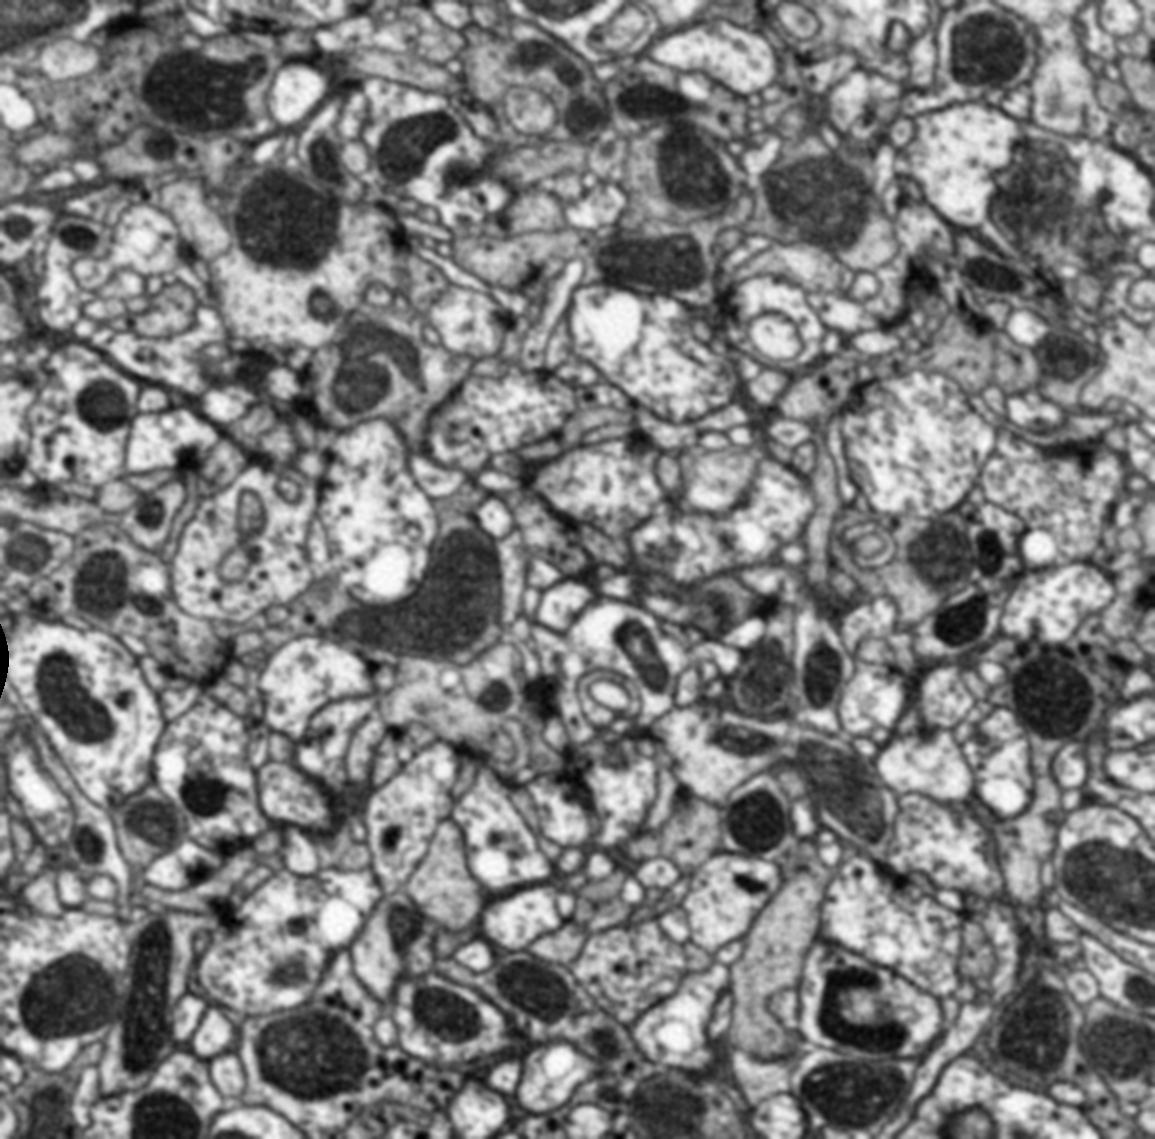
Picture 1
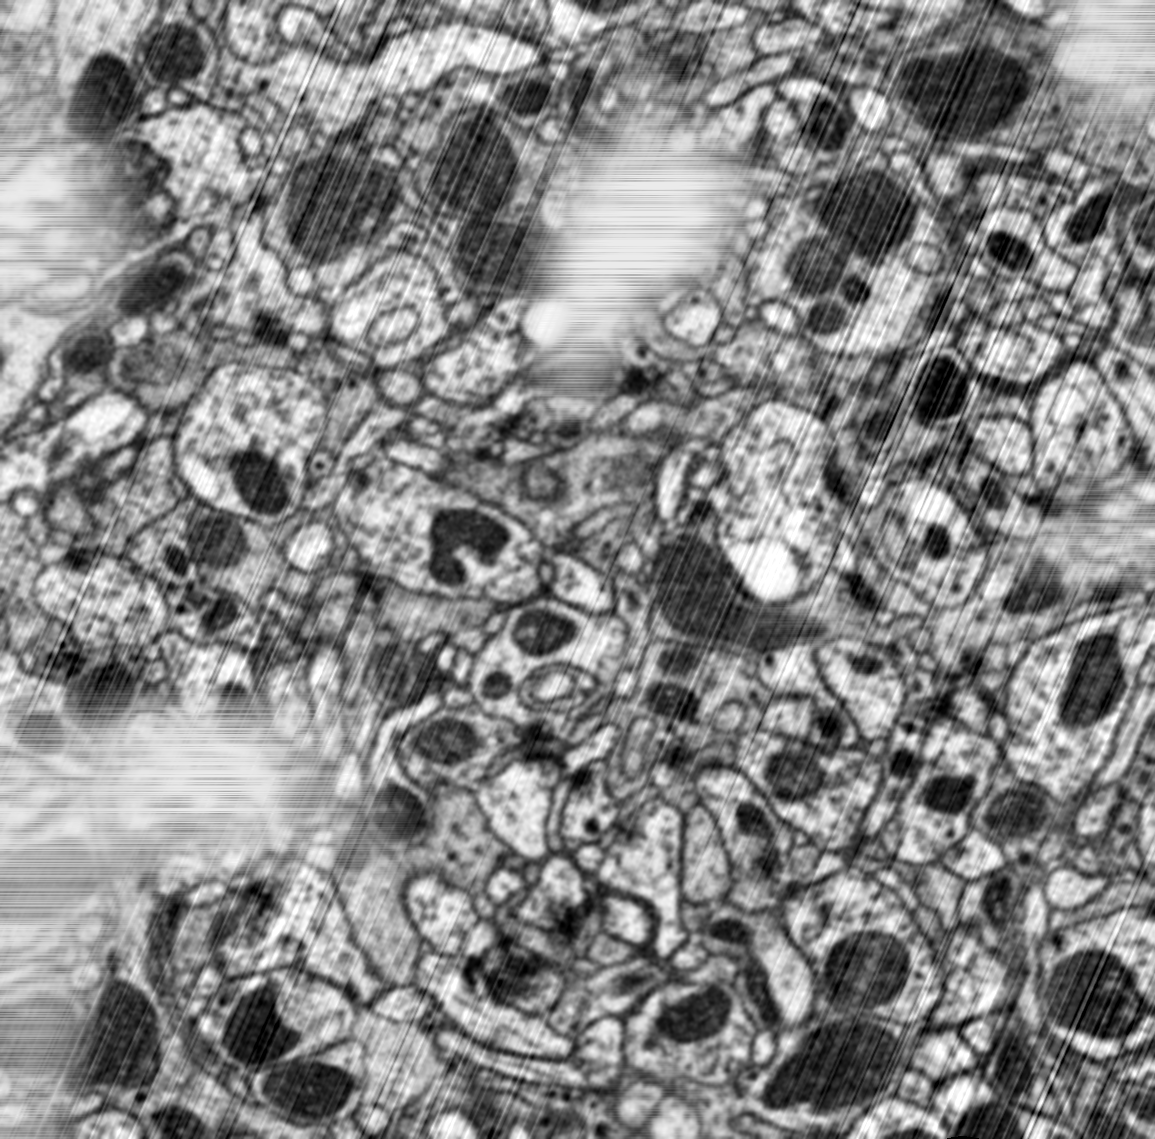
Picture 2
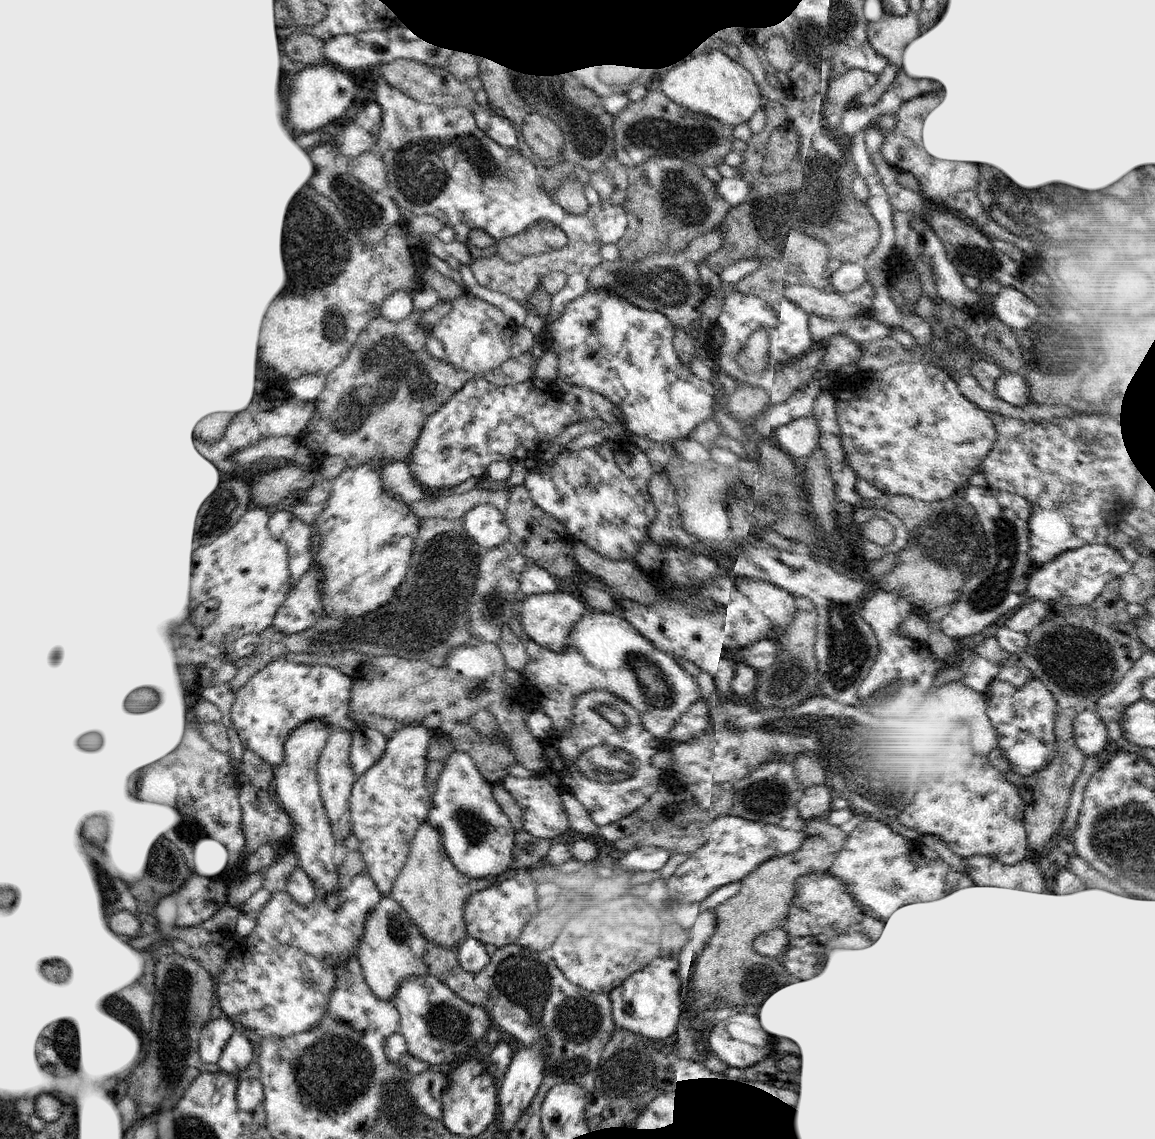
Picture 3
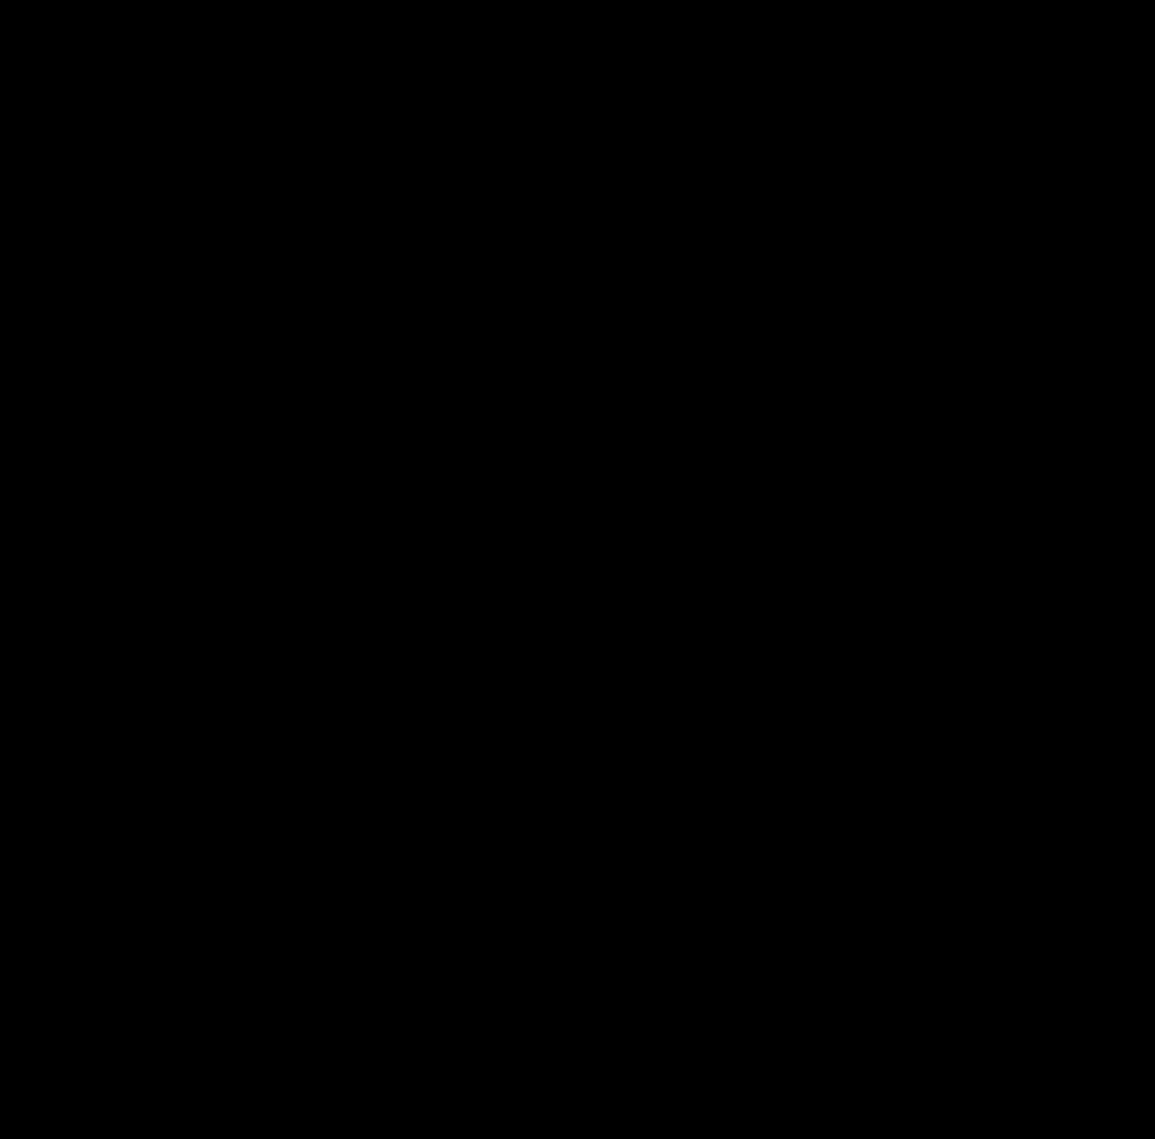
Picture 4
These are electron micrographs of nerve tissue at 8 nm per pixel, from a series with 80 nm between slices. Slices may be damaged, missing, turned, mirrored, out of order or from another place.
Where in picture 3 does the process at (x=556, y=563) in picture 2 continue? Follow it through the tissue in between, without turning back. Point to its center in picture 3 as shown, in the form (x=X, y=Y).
(x=547, y=617)

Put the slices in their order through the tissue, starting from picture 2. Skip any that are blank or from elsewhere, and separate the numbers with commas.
2, 1, 3

